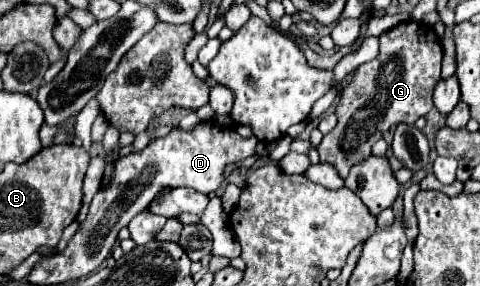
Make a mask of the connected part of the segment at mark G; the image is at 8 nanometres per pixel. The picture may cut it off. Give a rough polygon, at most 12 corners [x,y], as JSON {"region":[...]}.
{"region":[[407,21],[341,91],[317,147],[347,179],[393,125],[433,109],[443,47]]}

